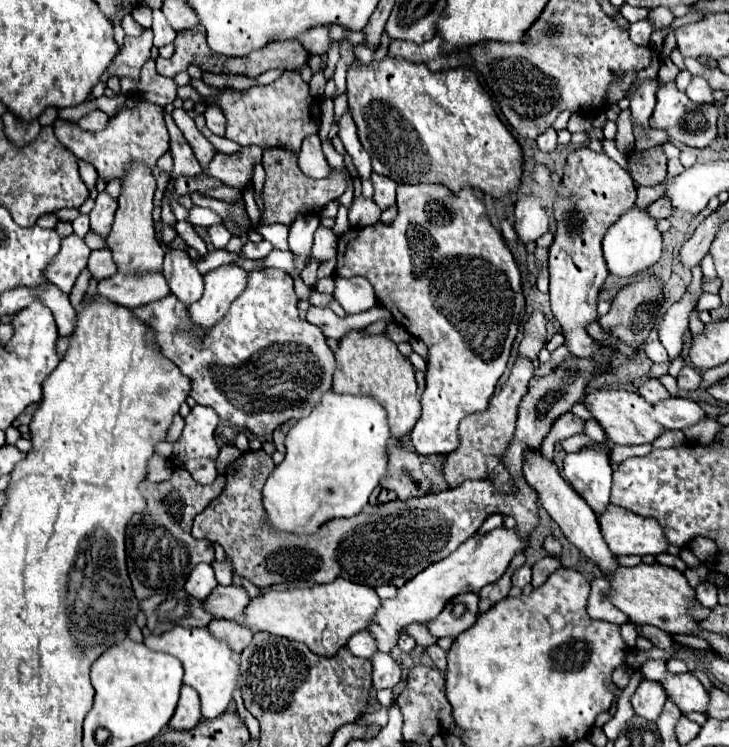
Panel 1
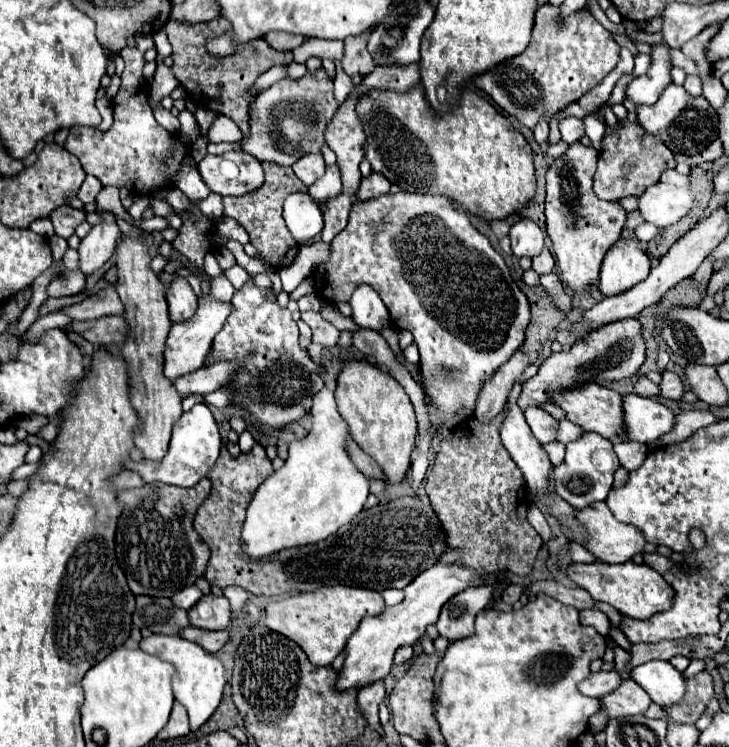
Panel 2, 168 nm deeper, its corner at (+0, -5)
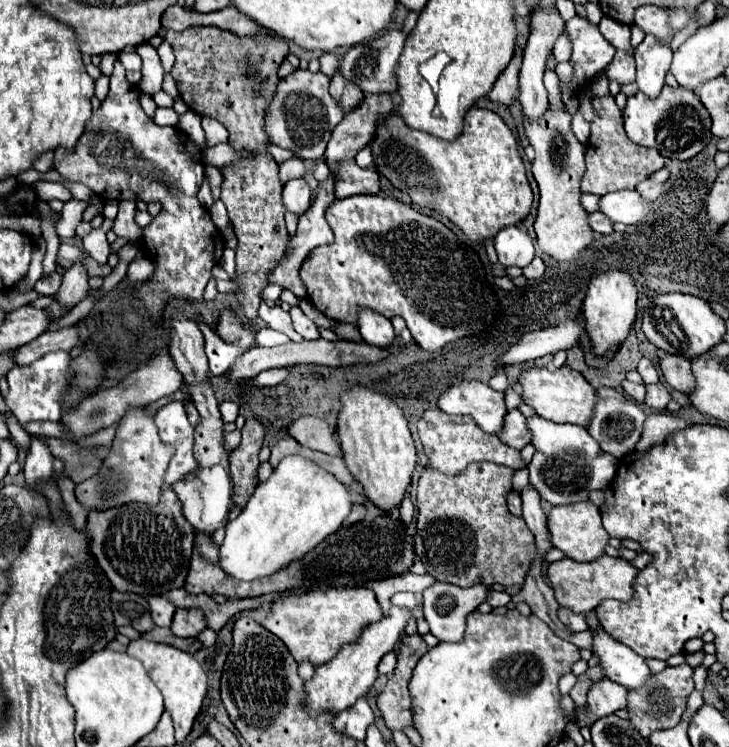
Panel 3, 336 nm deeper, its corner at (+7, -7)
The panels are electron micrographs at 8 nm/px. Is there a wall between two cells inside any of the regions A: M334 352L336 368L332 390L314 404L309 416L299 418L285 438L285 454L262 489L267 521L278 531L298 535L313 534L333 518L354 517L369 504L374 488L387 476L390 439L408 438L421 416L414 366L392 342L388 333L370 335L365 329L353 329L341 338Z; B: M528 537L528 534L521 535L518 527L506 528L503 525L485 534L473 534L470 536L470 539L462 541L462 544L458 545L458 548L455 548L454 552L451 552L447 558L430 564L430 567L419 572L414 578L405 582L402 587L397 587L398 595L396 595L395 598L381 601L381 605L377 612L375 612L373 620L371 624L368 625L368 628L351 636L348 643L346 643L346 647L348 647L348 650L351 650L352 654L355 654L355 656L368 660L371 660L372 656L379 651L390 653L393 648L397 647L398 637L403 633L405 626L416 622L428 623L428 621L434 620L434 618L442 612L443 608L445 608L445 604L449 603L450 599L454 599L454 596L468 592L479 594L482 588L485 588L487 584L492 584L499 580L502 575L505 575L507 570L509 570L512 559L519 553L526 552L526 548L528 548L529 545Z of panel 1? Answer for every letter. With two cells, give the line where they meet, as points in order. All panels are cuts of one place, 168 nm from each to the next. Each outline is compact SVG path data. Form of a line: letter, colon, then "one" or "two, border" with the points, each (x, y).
A: two, border (331, 390), (338, 393), (371, 395), (385, 410), (389, 432), (392, 437)
B: two, border (366, 629), (373, 637), (378, 651)

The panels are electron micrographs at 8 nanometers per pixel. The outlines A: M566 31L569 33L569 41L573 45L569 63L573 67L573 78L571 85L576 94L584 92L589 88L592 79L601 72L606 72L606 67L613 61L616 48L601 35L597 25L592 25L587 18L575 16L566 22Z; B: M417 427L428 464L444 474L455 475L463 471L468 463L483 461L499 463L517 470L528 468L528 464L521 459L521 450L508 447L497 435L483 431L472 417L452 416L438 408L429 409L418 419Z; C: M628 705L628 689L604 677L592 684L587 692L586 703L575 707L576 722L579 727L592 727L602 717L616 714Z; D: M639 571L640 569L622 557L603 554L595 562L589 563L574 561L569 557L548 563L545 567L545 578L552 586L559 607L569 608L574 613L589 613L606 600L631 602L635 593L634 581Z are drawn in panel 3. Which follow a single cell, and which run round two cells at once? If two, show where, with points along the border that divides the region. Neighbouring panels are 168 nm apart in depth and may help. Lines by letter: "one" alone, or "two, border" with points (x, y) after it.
A: one
B: one
C: one
D: one

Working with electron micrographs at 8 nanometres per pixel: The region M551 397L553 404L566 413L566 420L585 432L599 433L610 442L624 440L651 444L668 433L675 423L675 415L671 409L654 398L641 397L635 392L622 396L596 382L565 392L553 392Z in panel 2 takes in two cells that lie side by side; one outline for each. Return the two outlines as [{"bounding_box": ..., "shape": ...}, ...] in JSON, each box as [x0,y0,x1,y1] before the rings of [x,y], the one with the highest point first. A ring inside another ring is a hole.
[{"bounding_box":[552,382,624,442],"shape":[[[596,382],[584,384],[581,388],[565,390],[565,392],[553,392],[552,402],[564,413],[566,420],[578,425],[585,432],[599,433],[610,442],[622,440],[624,436],[624,421],[622,411],[622,395],[613,389],[603,387]]]},{"bounding_box":[622,392,674,444],"shape":[[[632,392],[622,397],[624,441],[651,444],[674,427],[671,409],[654,400]]]}]

